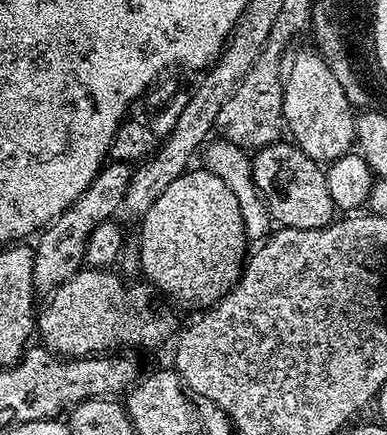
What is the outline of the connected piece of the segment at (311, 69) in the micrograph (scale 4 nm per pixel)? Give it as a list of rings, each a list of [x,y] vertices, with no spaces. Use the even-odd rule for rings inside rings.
[[[319,52],[300,53],[292,61],[292,70],[287,70],[284,82],[284,124],[287,132],[292,132],[291,140],[310,159],[321,163],[331,163],[339,157],[353,152],[356,145],[356,118],[354,107],[349,103],[346,91],[342,91],[342,83],[334,79],[330,67]]]

